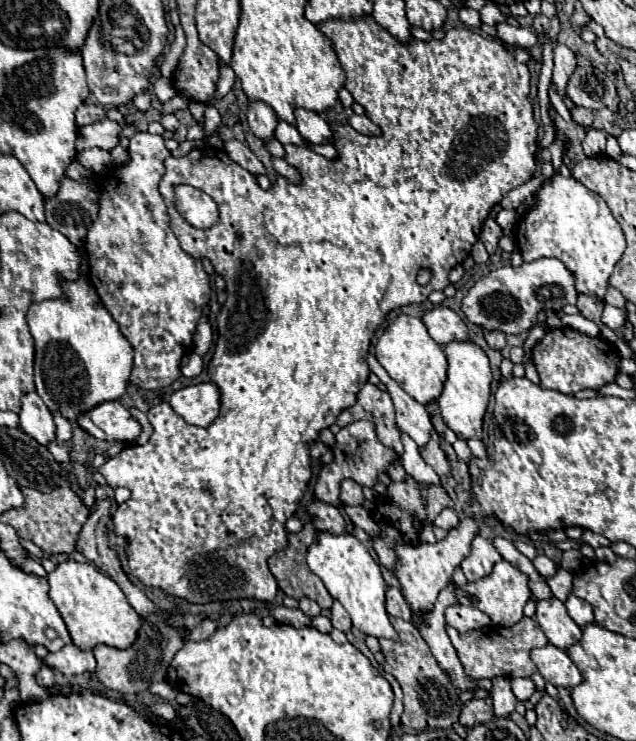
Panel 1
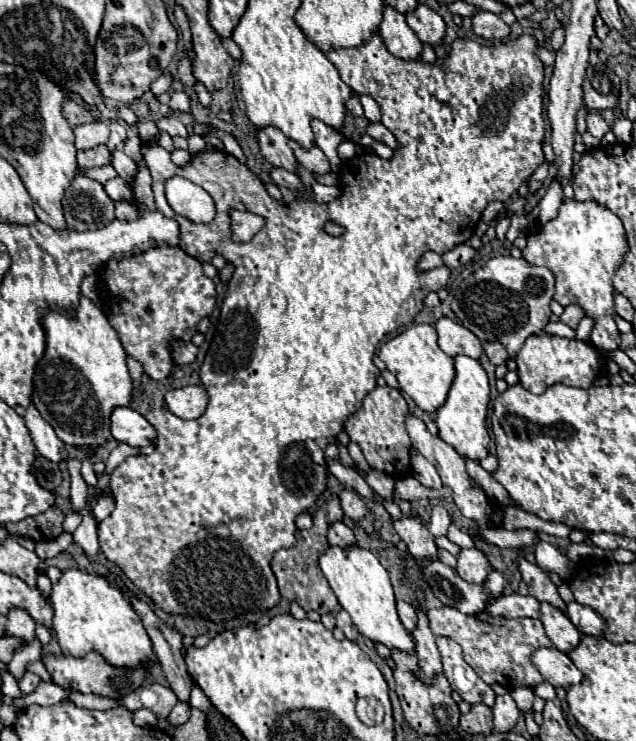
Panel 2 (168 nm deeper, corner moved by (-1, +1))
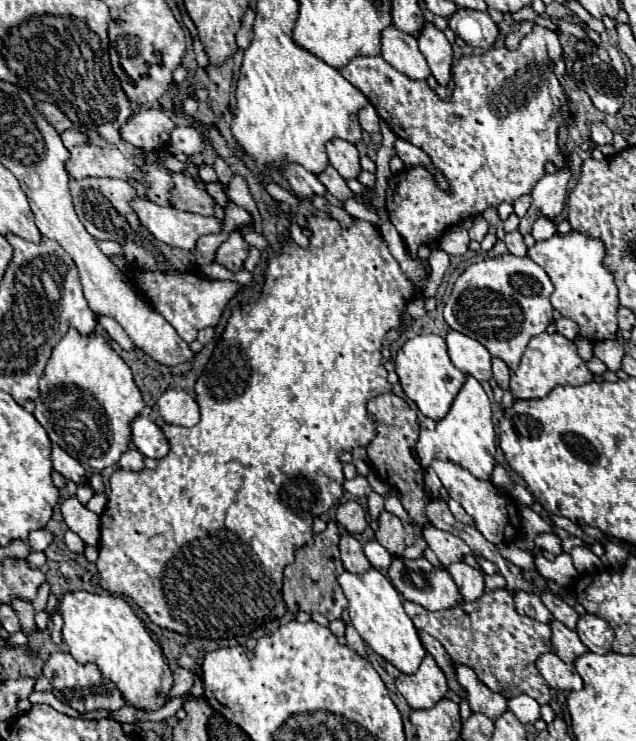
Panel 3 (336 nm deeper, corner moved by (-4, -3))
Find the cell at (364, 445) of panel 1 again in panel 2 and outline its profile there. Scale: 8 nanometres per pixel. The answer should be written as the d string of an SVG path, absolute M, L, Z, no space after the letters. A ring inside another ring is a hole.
M329 495L325 505L313 513L313 527L307 529L307 531L297 531L297 545L293 547L295 551L291 549L279 549L275 555L273 555L273 561L271 561L271 569L277 577L277 585L279 585L279 591L285 599L289 601L297 601L305 611L317 611L321 615L325 613L331 613L335 609L339 609L339 601L335 597L335 593L331 591L331 587L327 585L327 579L323 577L323 573L319 573L319 565L317 565L317 559L319 559L319 553L323 553L323 549L329 547L327 543L327 527L335 521L343 519L343 511L339 511L339 497L337 495Z

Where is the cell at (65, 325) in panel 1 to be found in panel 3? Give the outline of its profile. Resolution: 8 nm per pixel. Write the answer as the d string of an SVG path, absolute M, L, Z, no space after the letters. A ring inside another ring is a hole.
M70 329L54 347L46 373L40 379L34 417L54 445L62 447L82 465L102 471L116 465L120 455L130 449L130 425L142 409L144 401L132 379L132 371L108 341L94 333L82 337Z

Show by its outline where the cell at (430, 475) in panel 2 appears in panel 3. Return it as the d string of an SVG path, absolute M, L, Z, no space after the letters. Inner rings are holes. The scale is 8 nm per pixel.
M448 501L448 507L450 507L452 515L454 515L454 517L456 517L460 523L466 523L466 525L474 525L472 517L470 517L470 515L466 515L466 511L462 509L462 505L460 505L460 503L456 503L456 501Z

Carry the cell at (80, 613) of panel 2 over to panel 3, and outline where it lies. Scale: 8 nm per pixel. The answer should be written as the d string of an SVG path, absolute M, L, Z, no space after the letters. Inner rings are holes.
M88 591L66 593L58 611L64 619L62 639L68 645L70 655L82 665L98 665L102 677L120 689L124 701L140 711L156 711L170 701L172 671L160 645L152 639L124 597L96 595Z

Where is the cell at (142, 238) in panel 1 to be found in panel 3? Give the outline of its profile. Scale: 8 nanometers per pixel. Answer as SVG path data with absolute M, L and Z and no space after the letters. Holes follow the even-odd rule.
M144 271L136 275L138 291L148 299L148 303L182 335L186 343L196 339L196 333L204 327L216 327L228 301L242 291L242 285L236 281L208 281L198 271L194 273L152 273Z

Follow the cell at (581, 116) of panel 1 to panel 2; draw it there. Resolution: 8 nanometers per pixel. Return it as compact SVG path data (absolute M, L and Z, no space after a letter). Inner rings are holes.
M595 111L595 113L587 113L587 131L597 137L597 139L603 139L603 135L609 131L609 125L601 119L601 115Z

